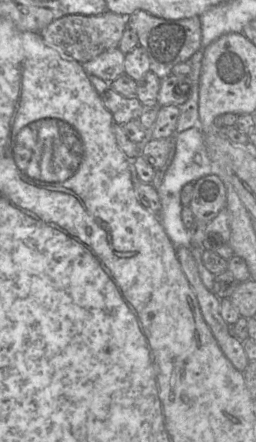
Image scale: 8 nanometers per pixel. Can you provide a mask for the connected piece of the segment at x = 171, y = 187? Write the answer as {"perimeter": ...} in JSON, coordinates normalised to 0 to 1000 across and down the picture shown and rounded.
{"perimeter":[[[777,287],[738,290],[688,305],[684,351],[641,398],[633,416],[613,428],[613,434],[629,455],[629,480],[617,491],[637,516],[645,518],[645,525],[688,561],[695,557],[715,557],[742,563],[766,590],[793,643],[813,656],[828,658],[840,622],[816,615],[793,597],[789,570],[797,563],[789,559],[758,557],[746,550],[738,518],[719,511],[707,493],[707,477],[715,471],[707,459],[707,430],[715,421],[738,412],[766,412],[785,400],[820,394],[828,394],[828,376],[805,342],[797,303]]]}

